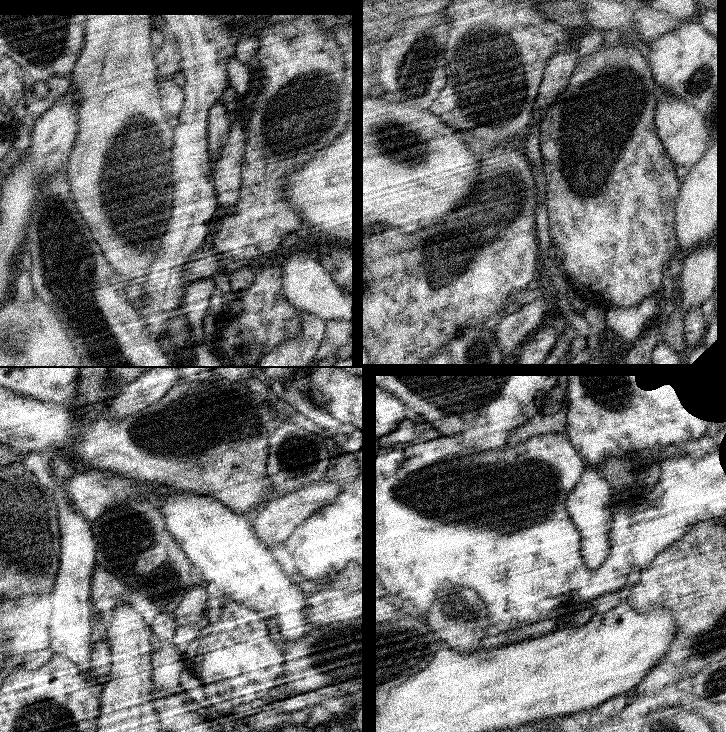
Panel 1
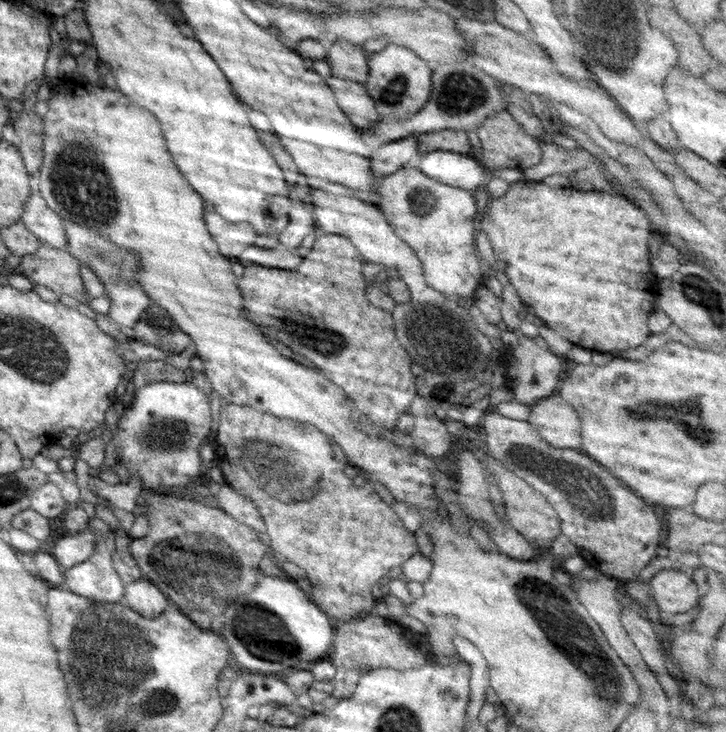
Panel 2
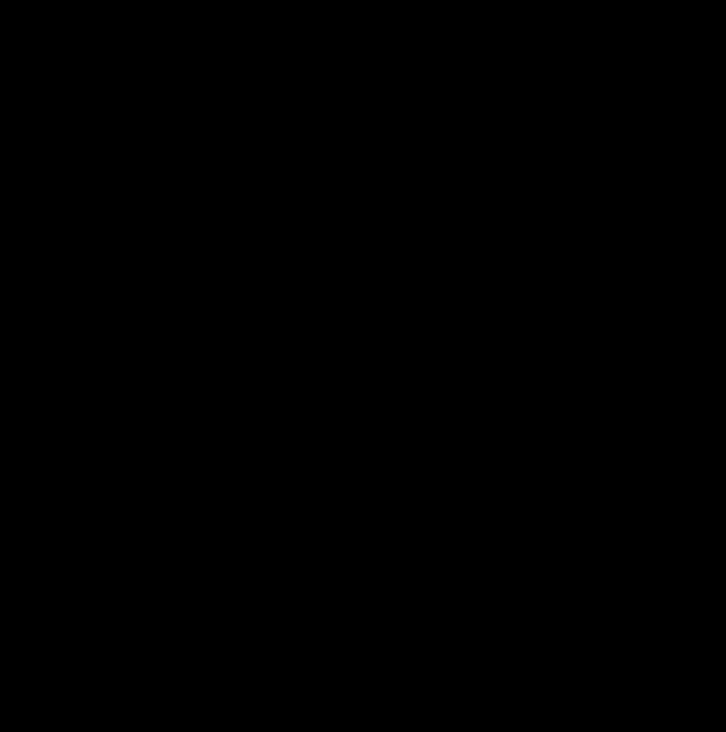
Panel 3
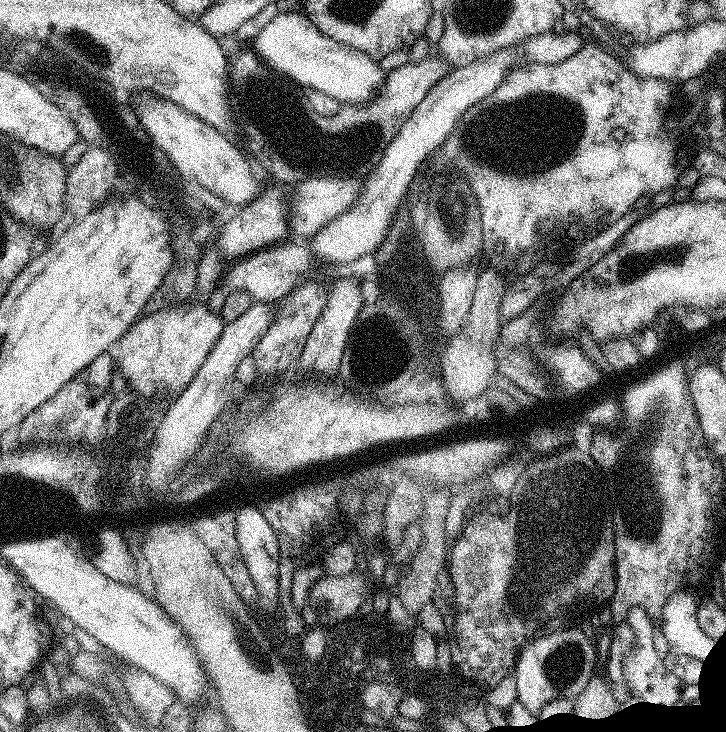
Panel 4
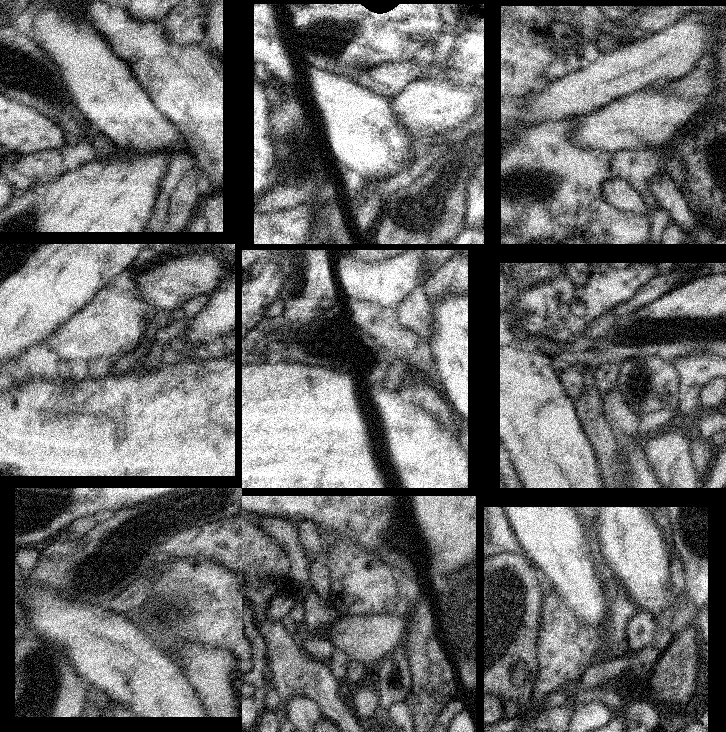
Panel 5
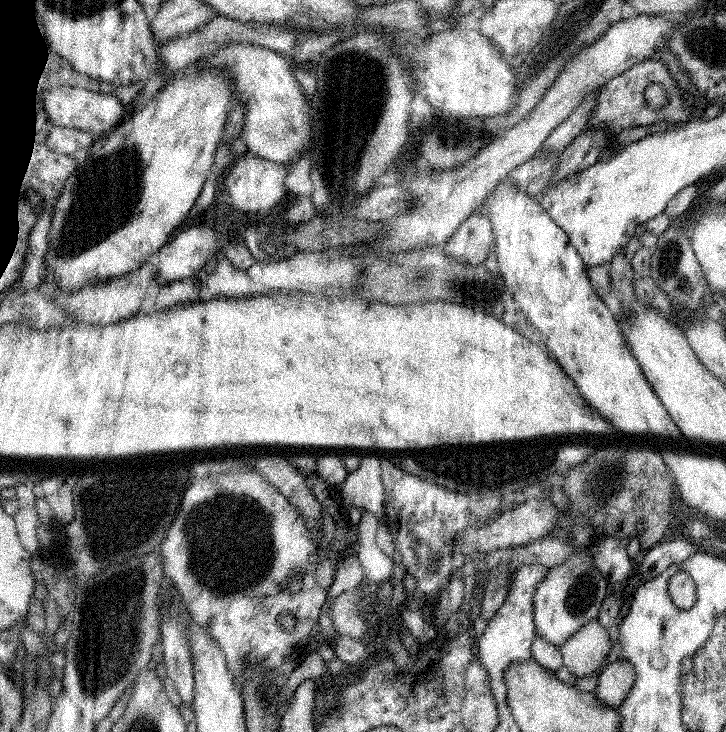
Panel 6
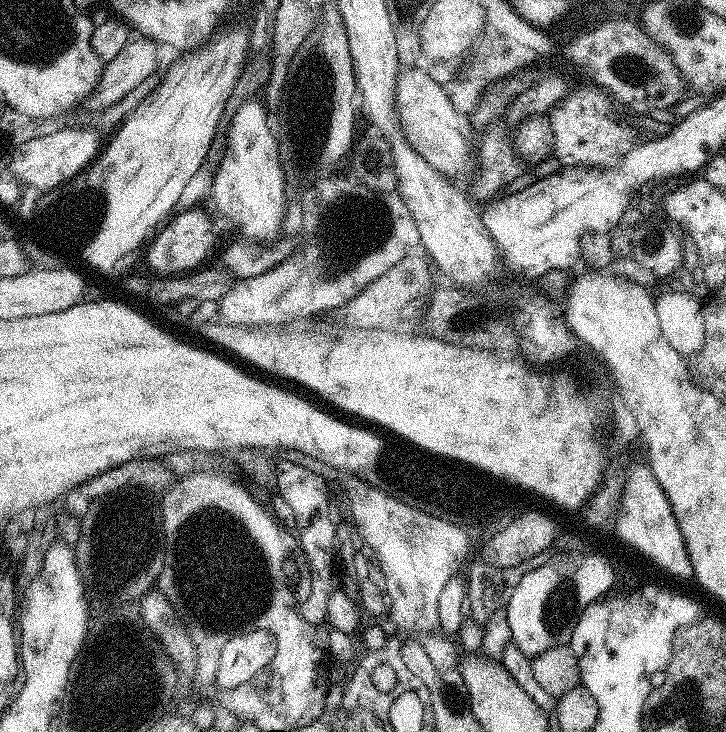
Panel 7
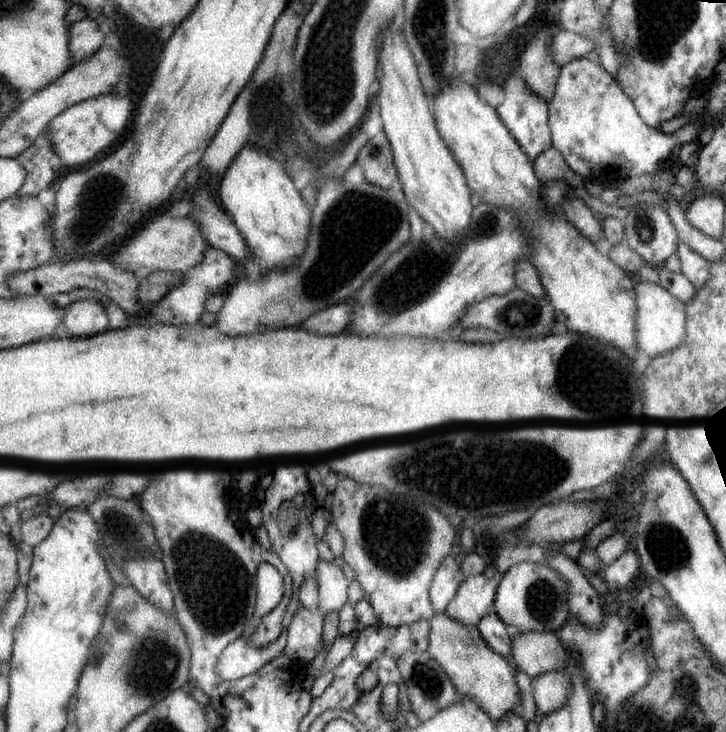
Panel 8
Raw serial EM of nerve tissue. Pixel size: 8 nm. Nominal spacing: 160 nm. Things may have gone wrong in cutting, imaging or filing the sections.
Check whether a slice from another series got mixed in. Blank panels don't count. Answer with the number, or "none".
2

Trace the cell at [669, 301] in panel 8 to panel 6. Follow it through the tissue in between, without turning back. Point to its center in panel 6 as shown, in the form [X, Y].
[713, 348]

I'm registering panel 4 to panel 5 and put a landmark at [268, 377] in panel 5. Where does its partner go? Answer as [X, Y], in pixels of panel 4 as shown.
[305, 366]

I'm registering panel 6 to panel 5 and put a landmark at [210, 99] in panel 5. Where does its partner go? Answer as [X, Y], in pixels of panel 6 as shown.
[242, 66]

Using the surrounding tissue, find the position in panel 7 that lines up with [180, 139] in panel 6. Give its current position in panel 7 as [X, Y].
[131, 187]

